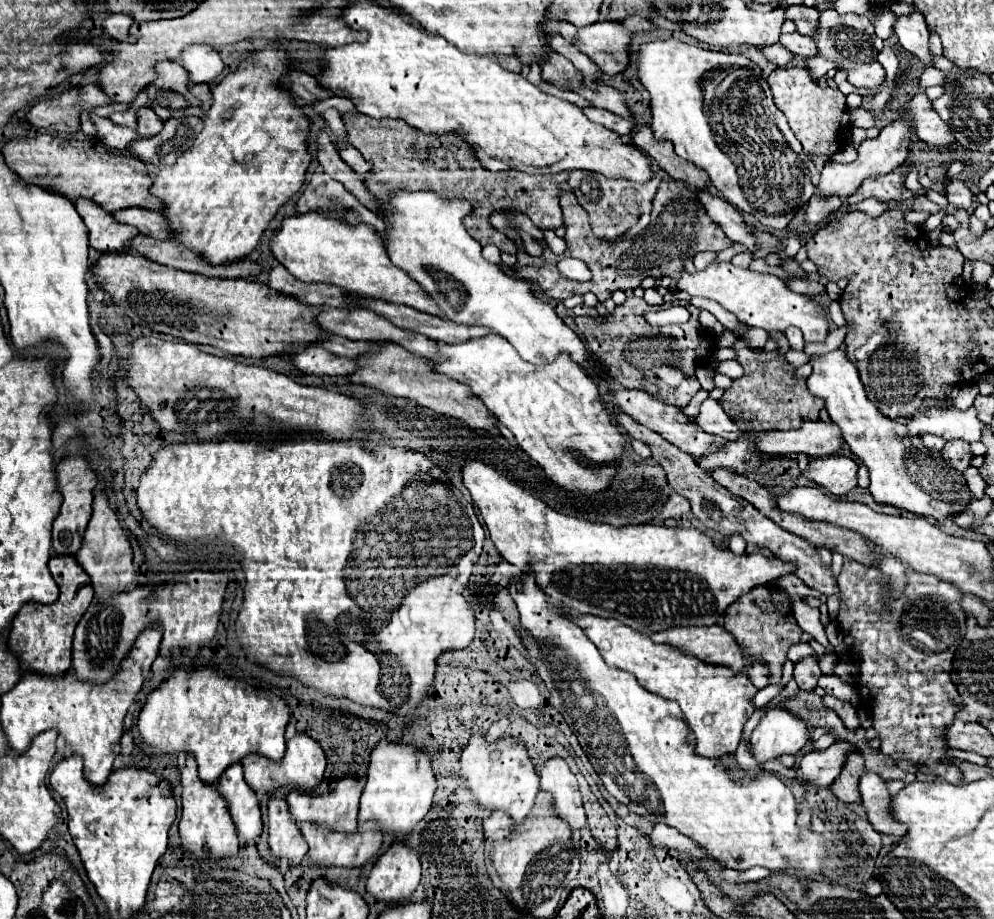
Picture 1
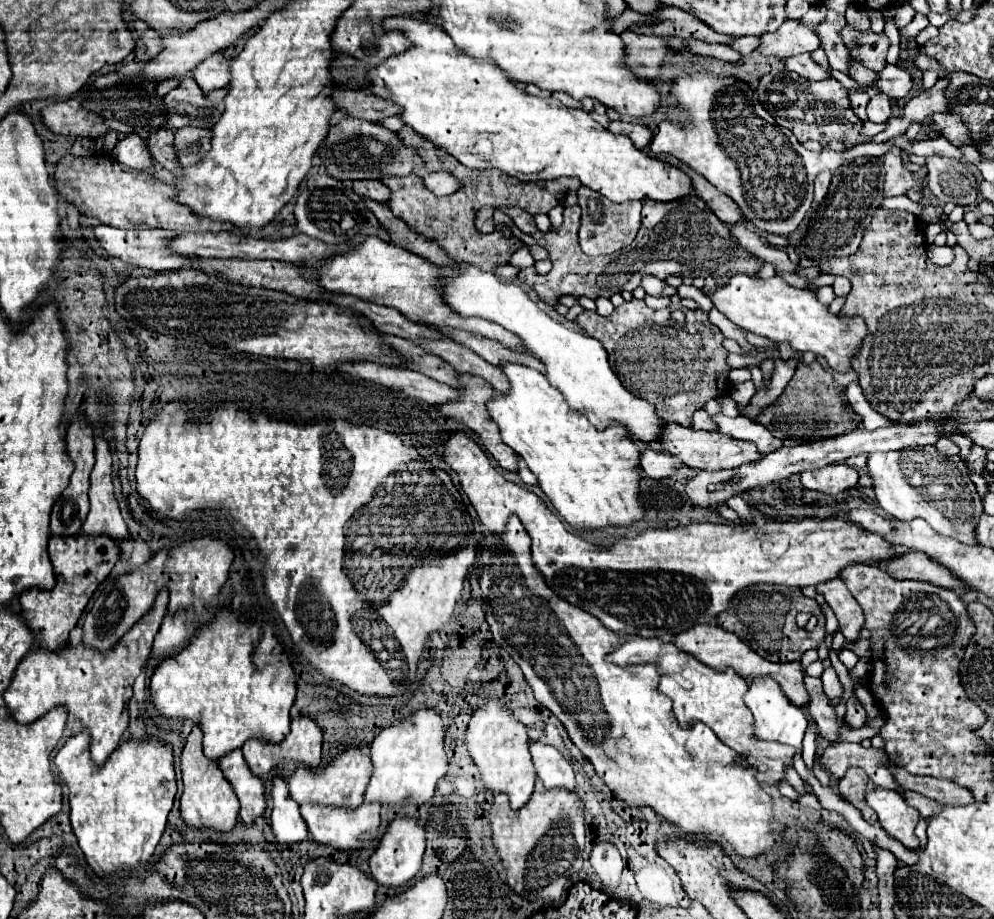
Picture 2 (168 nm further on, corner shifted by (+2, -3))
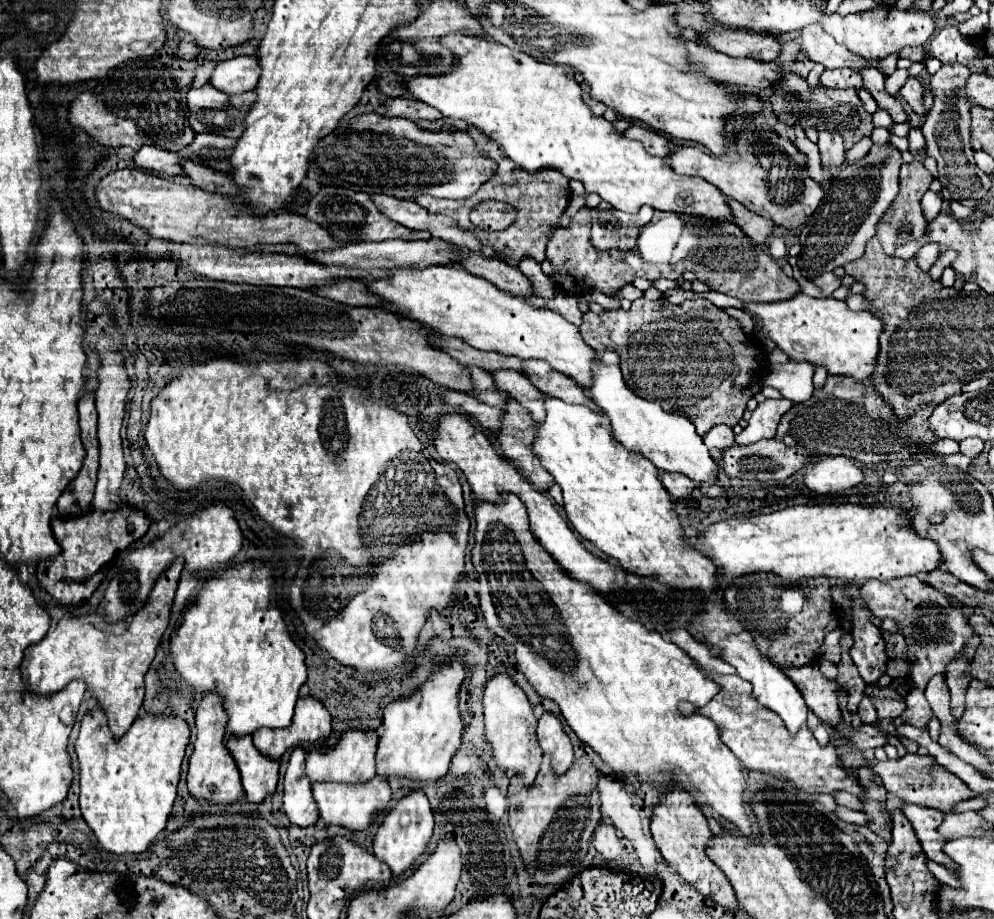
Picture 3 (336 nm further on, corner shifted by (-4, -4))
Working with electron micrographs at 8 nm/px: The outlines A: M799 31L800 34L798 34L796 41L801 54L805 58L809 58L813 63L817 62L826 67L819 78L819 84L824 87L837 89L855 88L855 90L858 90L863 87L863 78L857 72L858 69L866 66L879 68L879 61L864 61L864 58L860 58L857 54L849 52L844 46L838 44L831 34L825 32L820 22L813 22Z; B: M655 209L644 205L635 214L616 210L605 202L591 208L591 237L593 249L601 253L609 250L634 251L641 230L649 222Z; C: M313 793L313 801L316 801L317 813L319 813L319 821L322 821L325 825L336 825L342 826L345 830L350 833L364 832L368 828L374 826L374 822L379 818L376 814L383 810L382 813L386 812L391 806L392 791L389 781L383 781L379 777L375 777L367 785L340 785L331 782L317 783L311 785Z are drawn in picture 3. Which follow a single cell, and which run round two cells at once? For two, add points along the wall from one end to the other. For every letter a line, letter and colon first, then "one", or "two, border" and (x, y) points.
A: two, border (826, 69), (847, 66), (856, 71)
B: one
C: one

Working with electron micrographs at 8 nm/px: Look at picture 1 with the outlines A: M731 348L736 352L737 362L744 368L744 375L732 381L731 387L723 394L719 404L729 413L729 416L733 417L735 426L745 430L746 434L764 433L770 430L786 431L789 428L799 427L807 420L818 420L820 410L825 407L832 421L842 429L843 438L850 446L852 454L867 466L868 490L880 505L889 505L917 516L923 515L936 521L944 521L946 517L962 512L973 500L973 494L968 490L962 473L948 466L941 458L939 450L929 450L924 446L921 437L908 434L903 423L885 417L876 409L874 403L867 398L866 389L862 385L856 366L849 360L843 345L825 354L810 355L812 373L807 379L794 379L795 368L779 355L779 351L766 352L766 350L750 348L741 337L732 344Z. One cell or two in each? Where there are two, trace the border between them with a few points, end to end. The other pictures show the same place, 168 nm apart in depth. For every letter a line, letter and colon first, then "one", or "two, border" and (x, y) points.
A: two, border (805, 379), (807, 389), (819, 397), (825, 406)

